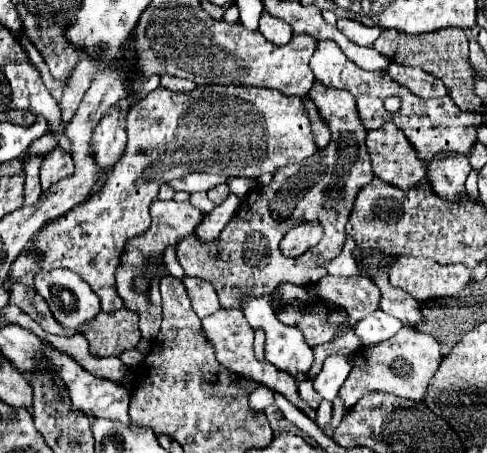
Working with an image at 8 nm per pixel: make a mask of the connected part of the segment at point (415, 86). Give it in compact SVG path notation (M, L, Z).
M390 63L388 75L390 75L396 83L408 87L408 89L410 89L414 95L418 95L420 99L434 99L434 97L444 97L444 95L448 95L444 83L442 83L438 77L434 77L434 75L422 71L422 69L404 67L404 65L398 65L398 63Z

